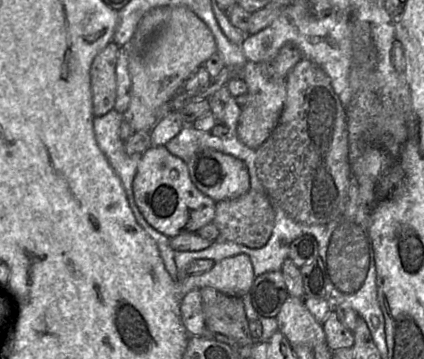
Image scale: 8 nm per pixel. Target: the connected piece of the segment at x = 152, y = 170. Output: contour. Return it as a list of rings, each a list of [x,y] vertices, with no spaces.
[[[151,145],[142,155],[133,183],[135,202],[147,222],[168,237],[183,232],[196,232],[212,223],[217,202],[197,188],[190,177],[187,163],[172,154],[165,145]]]

